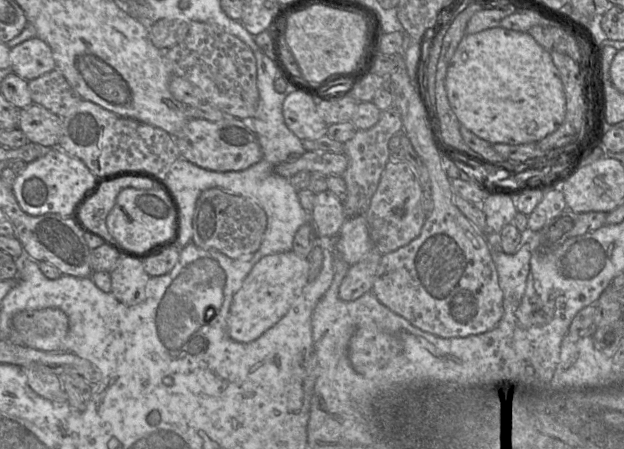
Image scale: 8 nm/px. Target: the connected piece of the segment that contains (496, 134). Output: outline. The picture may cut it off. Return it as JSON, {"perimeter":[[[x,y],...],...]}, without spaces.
{"perimeter":[[[497,27],[464,35],[449,62],[445,88],[459,124],[491,144],[539,142],[561,125],[566,114],[564,88],[552,57],[528,32]]]}

